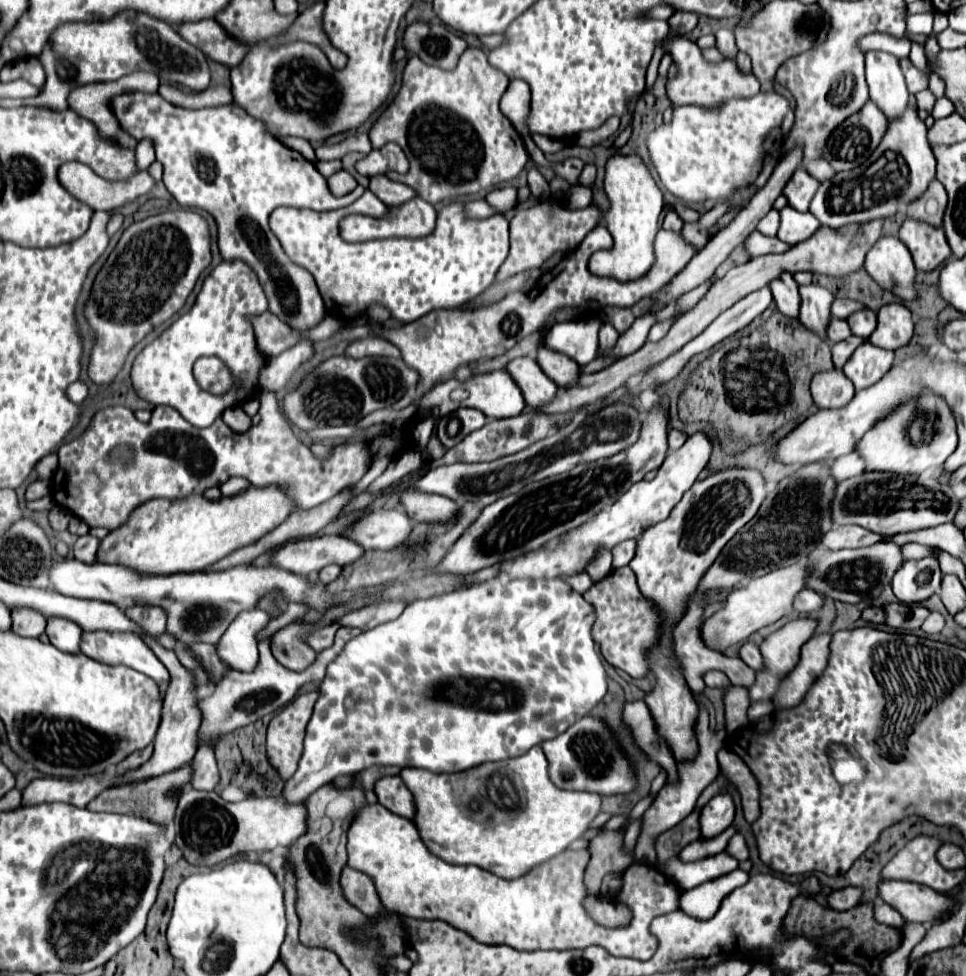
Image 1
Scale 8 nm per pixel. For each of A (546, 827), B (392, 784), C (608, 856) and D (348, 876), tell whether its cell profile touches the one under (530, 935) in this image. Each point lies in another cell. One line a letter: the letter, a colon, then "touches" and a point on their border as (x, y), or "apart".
A: touches (477, 865)
B: touches (394, 813)
C: touches (584, 872)
D: touches (371, 880)

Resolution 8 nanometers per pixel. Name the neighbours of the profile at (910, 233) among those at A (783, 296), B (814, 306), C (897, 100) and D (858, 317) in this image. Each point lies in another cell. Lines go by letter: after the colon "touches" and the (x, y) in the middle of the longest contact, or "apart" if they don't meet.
A: apart
B: apart
C: apart
D: apart

